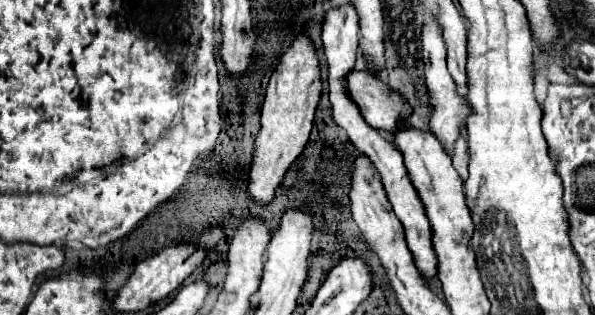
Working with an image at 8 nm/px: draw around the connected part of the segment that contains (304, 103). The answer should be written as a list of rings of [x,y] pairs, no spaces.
[[[298,34],[290,48],[284,52],[276,70],[272,72],[260,110],[262,126],[254,142],[254,158],[248,170],[248,194],[256,204],[266,206],[274,200],[284,174],[302,154],[312,130],[312,118],[320,100],[320,92],[322,82],[314,46],[306,34]]]

